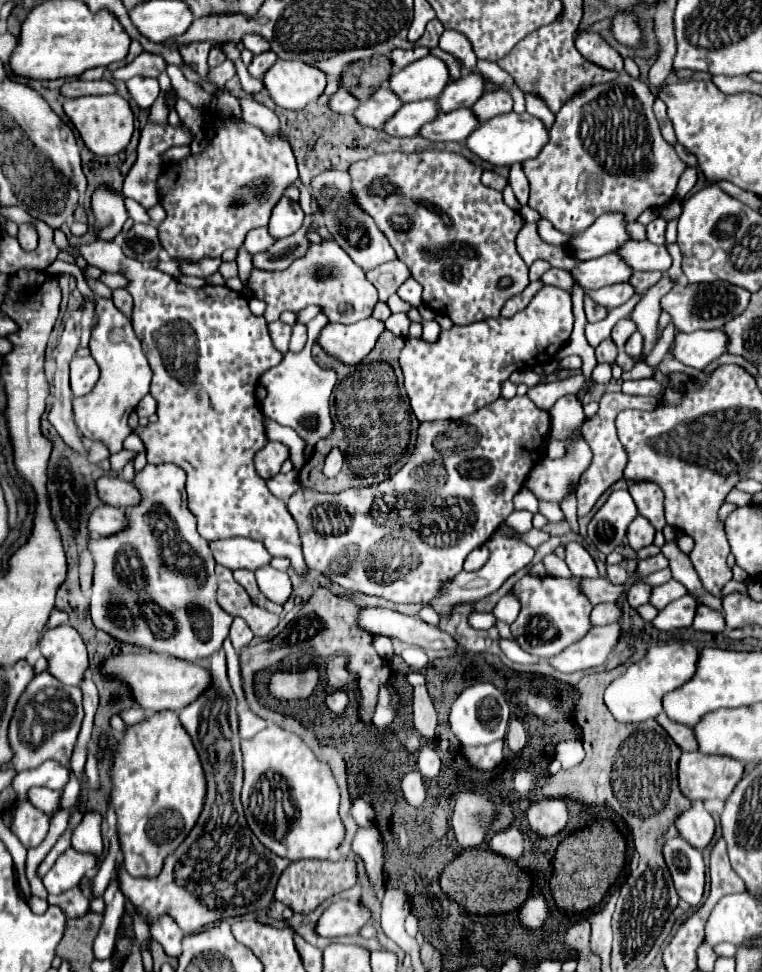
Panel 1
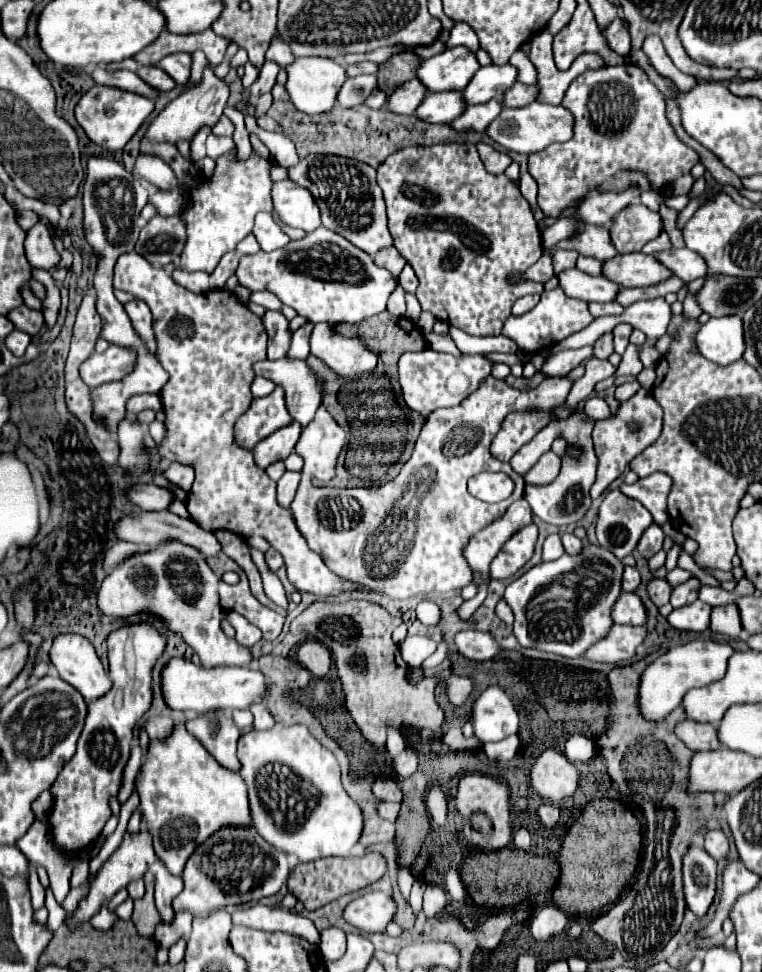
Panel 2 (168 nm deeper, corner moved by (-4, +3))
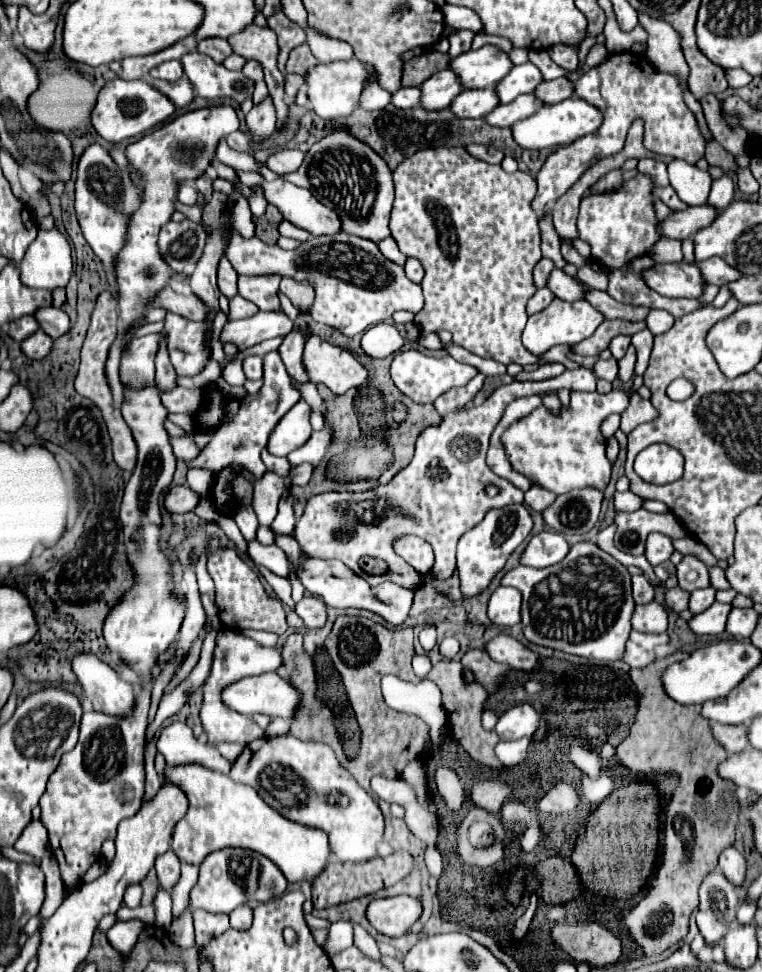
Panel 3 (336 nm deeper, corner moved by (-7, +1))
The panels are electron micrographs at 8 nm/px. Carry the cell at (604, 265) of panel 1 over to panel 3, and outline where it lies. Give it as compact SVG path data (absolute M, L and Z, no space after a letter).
M687 262L655 264L643 270L643 280L651 290L671 298L697 298L703 288L699 268Z

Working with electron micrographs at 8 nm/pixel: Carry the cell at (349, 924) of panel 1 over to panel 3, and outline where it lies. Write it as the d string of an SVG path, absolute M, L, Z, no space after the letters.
M411 896L377 898L367 906L365 916L377 932L397 938L403 936L407 928L421 916L421 904Z

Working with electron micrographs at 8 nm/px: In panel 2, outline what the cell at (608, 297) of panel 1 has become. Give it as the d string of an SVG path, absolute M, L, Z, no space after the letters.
M578 268L564 270L556 278L558 278L558 286L564 290L566 296L584 302L610 302L616 298L616 292L620 288L616 282L604 276L590 276L580 272Z

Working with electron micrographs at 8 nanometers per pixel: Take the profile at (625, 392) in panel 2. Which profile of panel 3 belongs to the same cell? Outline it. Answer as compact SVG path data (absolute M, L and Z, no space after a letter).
M617 388L609 394L571 392L571 408L563 408L561 416L551 416L547 408L537 408L503 434L503 444L513 468L555 494L589 486L605 490L611 478L611 462L605 456L605 438L599 432L599 424L609 414L623 412L633 392L633 388Z

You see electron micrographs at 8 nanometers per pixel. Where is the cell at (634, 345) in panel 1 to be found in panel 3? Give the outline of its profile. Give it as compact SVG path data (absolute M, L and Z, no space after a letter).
M641 330L633 334L633 346L637 349L635 375L643 376L649 365L651 346L653 346L653 334L649 330Z

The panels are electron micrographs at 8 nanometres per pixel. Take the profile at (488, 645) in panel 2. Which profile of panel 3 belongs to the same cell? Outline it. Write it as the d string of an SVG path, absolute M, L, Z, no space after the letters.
M499 634L491 640L487 640L483 648L495 662L507 664L517 670L531 672L539 664L539 656L535 652L531 652L529 648L525 648L521 642L517 642L515 638L507 636L507 634Z

